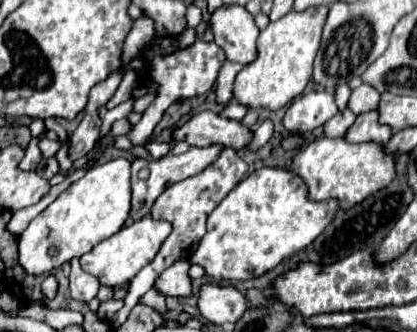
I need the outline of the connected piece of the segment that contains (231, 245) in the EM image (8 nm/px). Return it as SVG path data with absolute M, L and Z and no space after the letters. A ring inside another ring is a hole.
M262 167L244 177L212 211L208 217L208 231L200 241L200 247L190 257L192 263L204 267L206 275L214 281L244 281L252 277L260 277L272 267L276 267L282 259L298 253L308 247L330 223L338 211L338 201L310 201L308 187L302 177L296 177L290 169L284 167Z

